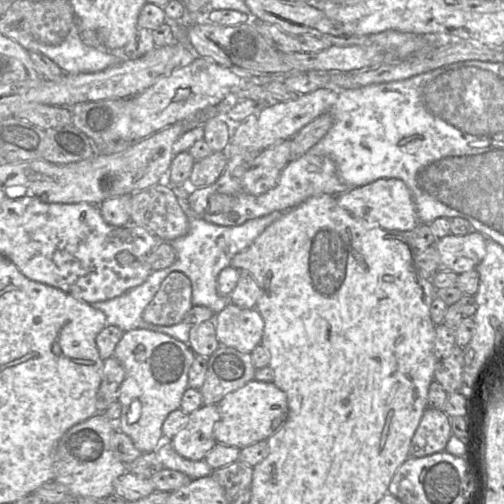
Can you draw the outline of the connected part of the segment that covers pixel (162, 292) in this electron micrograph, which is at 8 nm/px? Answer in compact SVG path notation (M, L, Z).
M171 272L143 312L143 320L159 326L181 323L193 307L190 279L183 273Z

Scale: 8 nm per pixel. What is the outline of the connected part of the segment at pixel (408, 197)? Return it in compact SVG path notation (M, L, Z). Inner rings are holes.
M377 179L363 186L350 188L337 195L336 199L339 206L358 220L378 225L386 231L412 231L420 224L411 191L401 179Z

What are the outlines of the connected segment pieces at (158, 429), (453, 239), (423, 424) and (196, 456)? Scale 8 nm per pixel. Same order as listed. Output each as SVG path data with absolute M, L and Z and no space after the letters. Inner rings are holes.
M141 328L123 333L114 350L114 357L121 362L125 370L125 378L120 386L118 398L122 406L119 430L131 438L134 446L141 453L154 452L164 441L162 425L171 412L181 407L182 396L189 387L188 373L195 356L189 343L183 343L164 333Z
M480 232L456 236L449 234L436 240L440 262L439 270L450 270L456 274L473 270L486 254L487 237Z
M427 407L413 435L409 454L424 457L443 451L451 435L449 416L443 410Z
M202 405L189 414L188 423L169 441L174 450L191 461L204 460L217 441L214 428L220 419L218 405Z

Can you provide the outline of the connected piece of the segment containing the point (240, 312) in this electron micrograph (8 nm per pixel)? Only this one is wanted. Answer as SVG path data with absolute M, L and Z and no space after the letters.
M229 302L226 307L214 316L216 338L220 345L235 348L242 353L251 353L256 346L261 345L264 331L264 321L256 308L244 309Z

